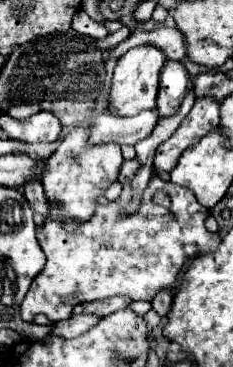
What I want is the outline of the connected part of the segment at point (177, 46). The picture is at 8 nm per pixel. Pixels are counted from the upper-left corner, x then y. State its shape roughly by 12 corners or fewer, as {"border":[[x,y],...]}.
{"border":[[176,27],[134,31],[110,51],[122,57],[144,43],[160,47],[168,59],[186,57],[184,35]]}

